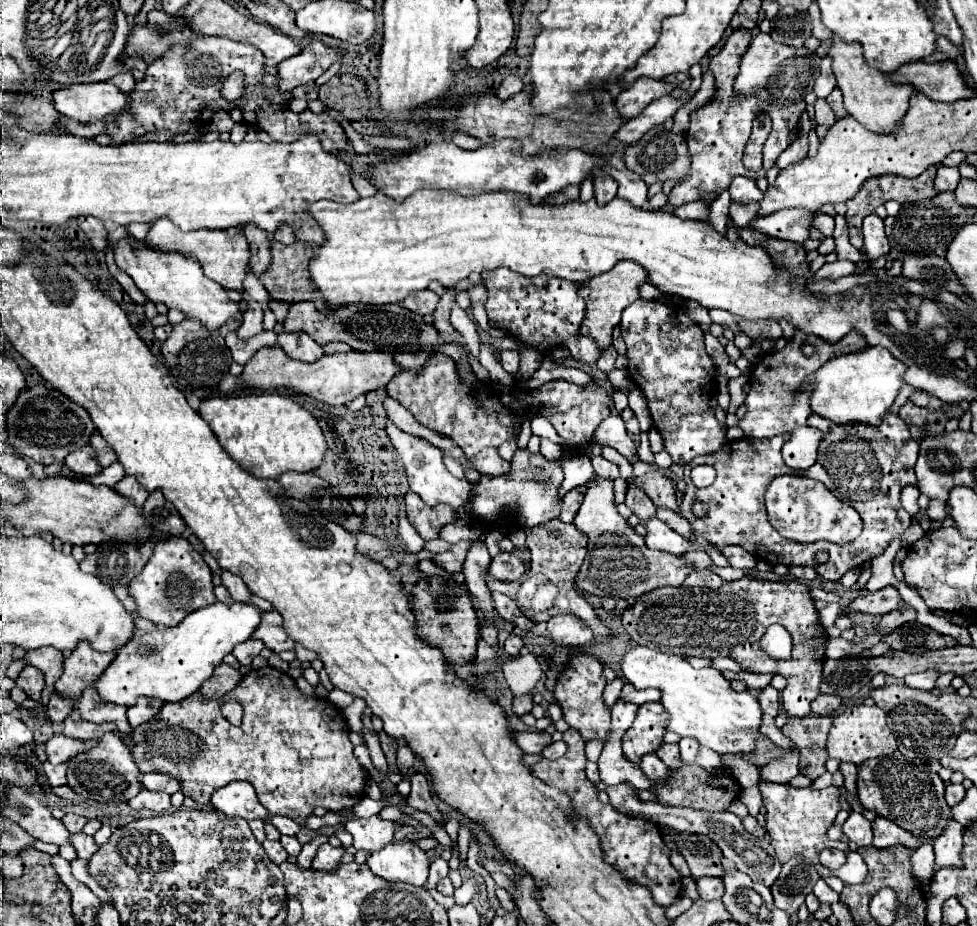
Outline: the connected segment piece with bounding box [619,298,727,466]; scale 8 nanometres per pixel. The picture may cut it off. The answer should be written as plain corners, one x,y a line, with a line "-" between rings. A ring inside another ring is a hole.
635,300
625,308
621,318
621,334
627,344
627,370
633,382
643,390
655,428
663,436
665,450
671,454
675,464
689,464
695,456
713,454
727,442
727,428
719,424
711,408
711,380
715,374
715,364
705,350
703,330
697,324
683,324
681,316
671,312
665,302
659,300

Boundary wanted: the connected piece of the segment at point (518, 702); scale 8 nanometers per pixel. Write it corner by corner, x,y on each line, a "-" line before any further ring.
527,694
527,696
519,696
519,698
513,700
513,712
515,712
517,716
523,716
523,714
531,712
531,708
533,708
533,700
531,700
529,694

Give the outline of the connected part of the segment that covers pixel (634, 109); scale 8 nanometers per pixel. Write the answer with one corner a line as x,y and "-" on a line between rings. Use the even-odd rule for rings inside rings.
637,78
631,88
623,90
623,92
617,96
615,104
617,104
621,116
623,116
625,120
629,120
629,118
637,116
647,104
651,104
653,100
657,100
657,98
661,98
661,96
665,96
665,94
671,94
675,88
679,88
679,86
667,84
667,82
663,82
663,80

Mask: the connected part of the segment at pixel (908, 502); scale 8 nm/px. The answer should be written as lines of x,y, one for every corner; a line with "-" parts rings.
907,484
905,488
903,488
903,492
901,492
901,504
903,504
903,508
911,514
911,516
915,516
917,512
919,512
919,506
917,506
917,498
919,498
919,488
915,486
915,484

